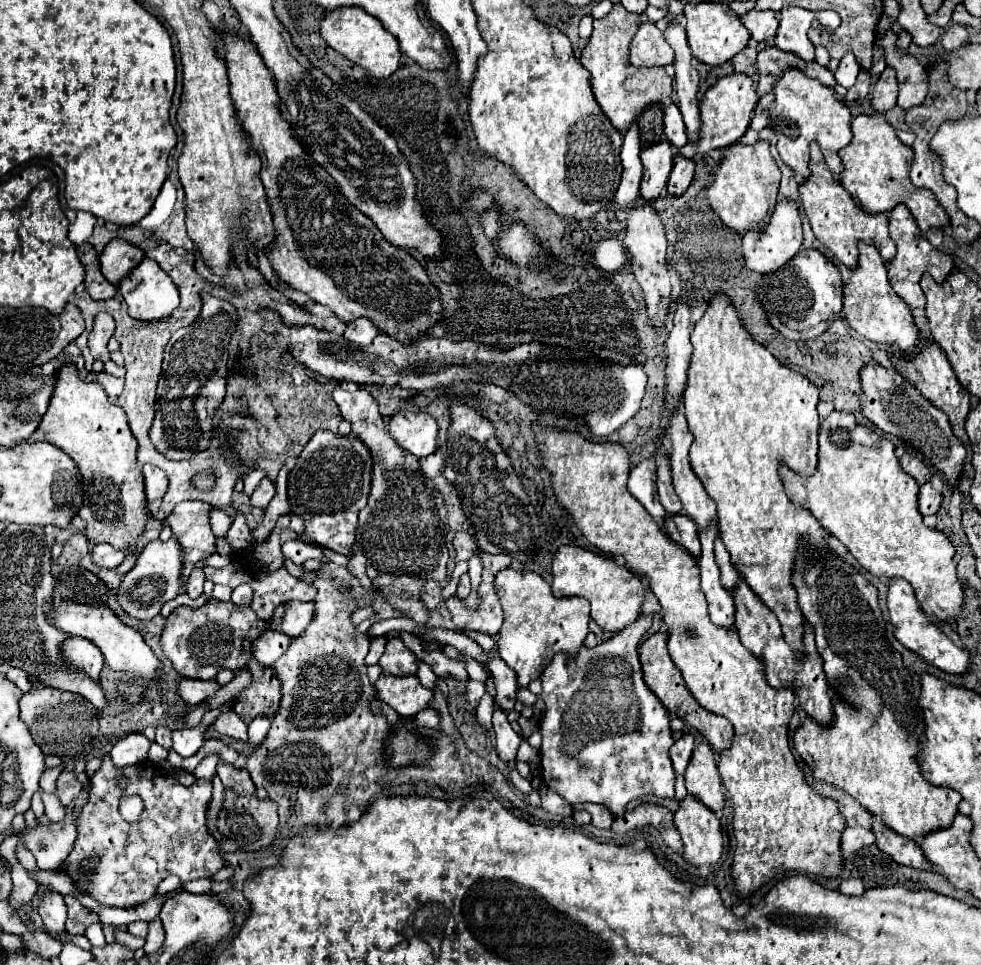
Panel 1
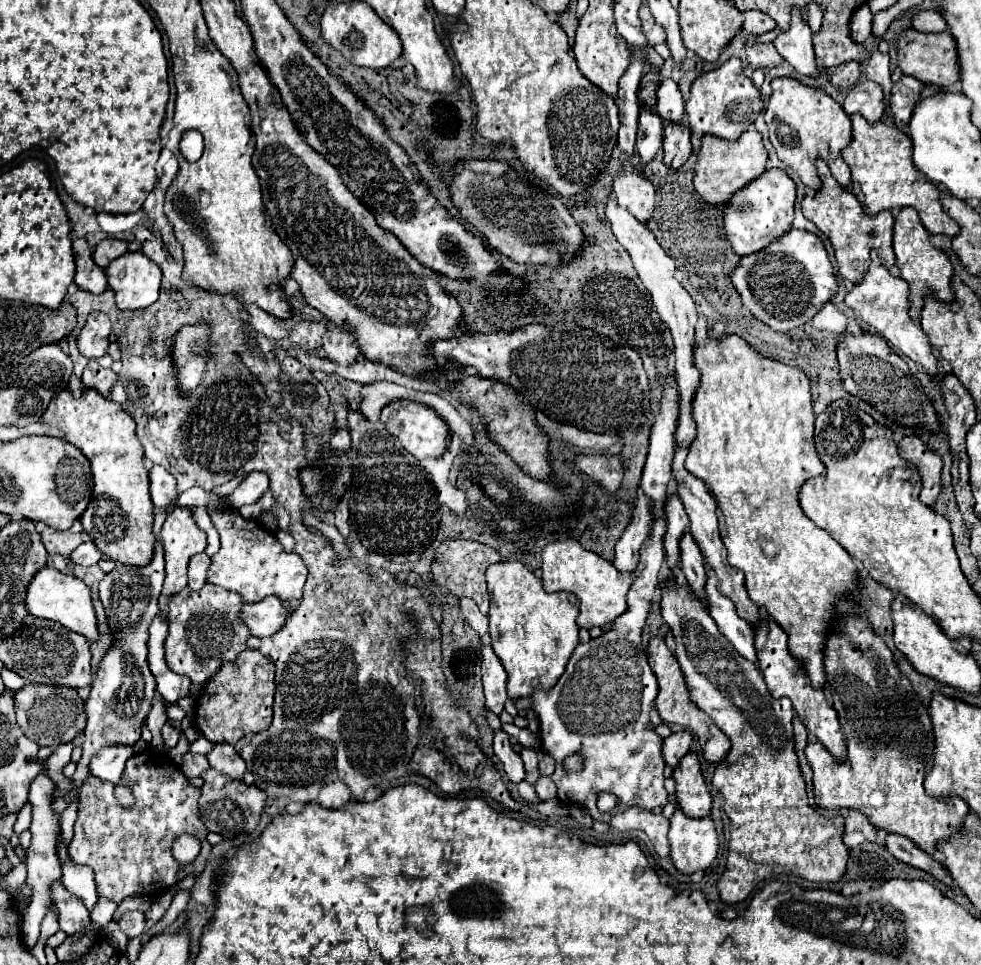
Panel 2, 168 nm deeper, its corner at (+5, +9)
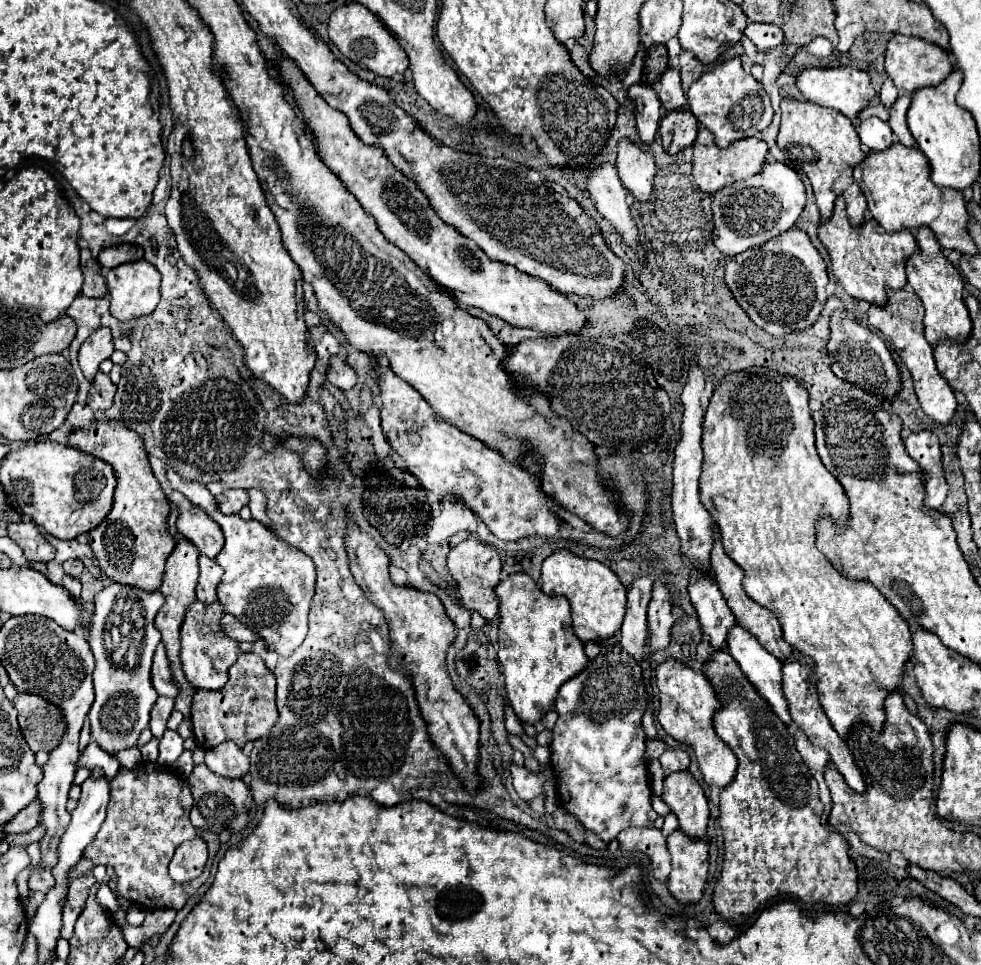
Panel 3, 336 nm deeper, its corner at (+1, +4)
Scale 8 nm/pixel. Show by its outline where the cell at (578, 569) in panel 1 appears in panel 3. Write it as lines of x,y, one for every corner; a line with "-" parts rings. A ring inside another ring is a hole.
570,550
554,552
542,562
542,592
548,596
568,598
574,634
584,644
612,638
622,626
626,610
626,588
618,576
602,562
574,556

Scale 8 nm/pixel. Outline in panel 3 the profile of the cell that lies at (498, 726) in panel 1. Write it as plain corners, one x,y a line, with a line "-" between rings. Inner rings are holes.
512,764
510,772
512,772
512,780
514,780
514,790
518,792
518,796
524,802
530,802
534,798
544,798
544,782
554,776
550,766
544,772
532,774
526,768
516,768
516,764

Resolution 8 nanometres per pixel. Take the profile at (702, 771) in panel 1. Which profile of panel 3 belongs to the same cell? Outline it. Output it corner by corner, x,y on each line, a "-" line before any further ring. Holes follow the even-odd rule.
674,772
670,776
666,776
664,780
664,792
660,796
672,814
676,814
678,818
678,828
680,832
684,832
688,838
702,838
706,834
706,826
708,826
708,802
706,796
700,788
700,784
690,776
690,772

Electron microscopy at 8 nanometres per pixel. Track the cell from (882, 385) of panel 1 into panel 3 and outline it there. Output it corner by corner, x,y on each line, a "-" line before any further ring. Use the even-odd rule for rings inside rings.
846,310
832,312
828,356
832,360
830,368
838,378
842,378
878,398
894,398
898,394
900,374
890,356
890,350
886,348
886,342
878,334
874,334
870,328
866,328
858,320
850,318
846,314

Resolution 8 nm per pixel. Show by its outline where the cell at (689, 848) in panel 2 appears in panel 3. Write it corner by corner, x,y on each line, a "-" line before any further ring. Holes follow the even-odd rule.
674,830
666,838
666,844
672,856
672,872
668,876
670,894
680,904
700,902
708,876
708,842
692,840
680,830

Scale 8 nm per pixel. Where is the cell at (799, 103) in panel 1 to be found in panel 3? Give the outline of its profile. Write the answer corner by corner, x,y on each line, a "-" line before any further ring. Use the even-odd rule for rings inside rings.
792,98
782,100
780,110
782,124
778,132
778,146
782,148
786,158
790,162
796,162
796,166
810,178
822,220
828,220
832,216
836,198
844,196
848,204
850,224
860,228
860,224
866,220
866,198
862,196
858,186
856,192
848,190
854,186
852,168
856,168
856,164
860,164
866,154
862,152
862,144
852,120
832,108
822,108
812,102
800,102

